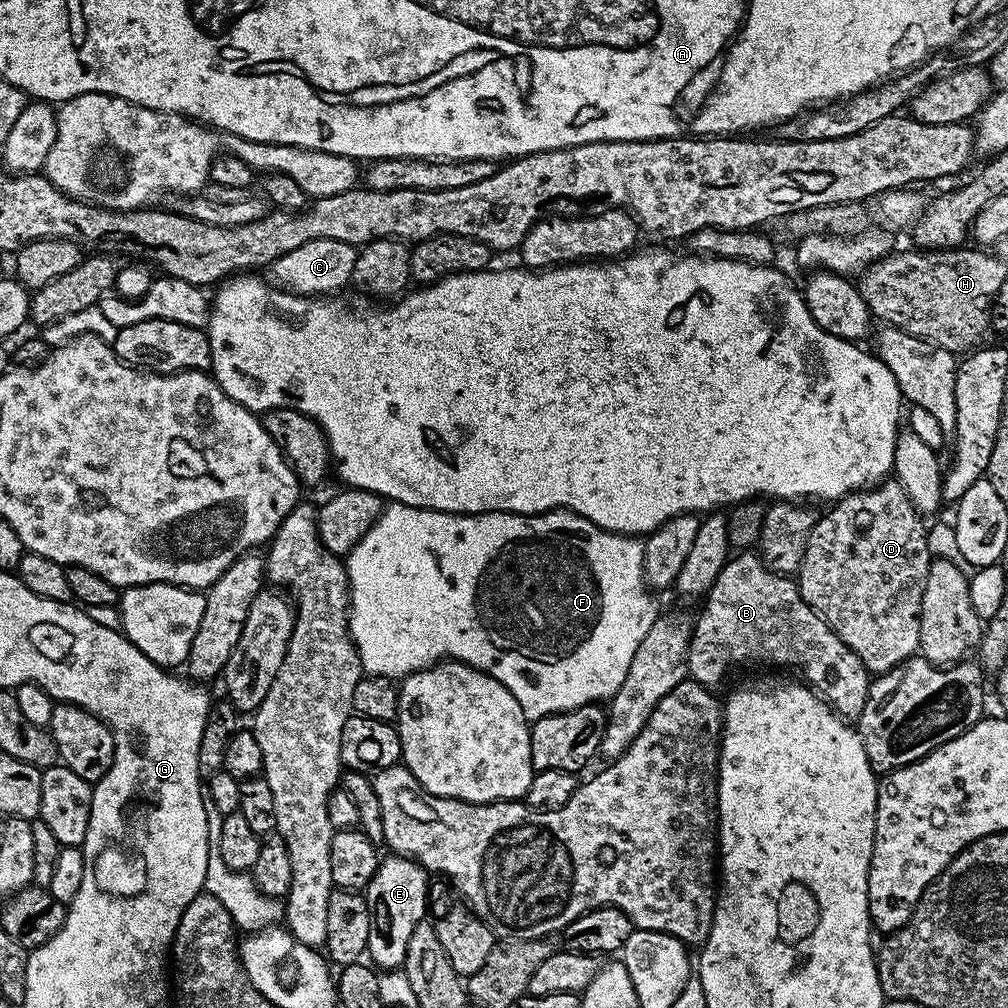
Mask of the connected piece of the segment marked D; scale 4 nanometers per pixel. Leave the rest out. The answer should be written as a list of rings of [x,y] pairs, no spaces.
[[[895,478],[885,479],[867,490],[849,492],[831,507],[825,516],[817,519],[808,535],[806,554],[798,573],[800,596],[846,642],[869,673],[899,669],[920,650],[922,590],[934,559],[934,553],[928,549],[925,521]]]

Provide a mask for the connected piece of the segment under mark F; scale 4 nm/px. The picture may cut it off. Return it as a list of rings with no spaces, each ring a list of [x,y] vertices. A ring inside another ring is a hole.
[[[393,503],[376,517],[371,530],[348,553],[346,567],[350,589],[348,634],[360,656],[361,669],[367,675],[403,678],[451,658],[502,682],[502,686],[514,694],[522,706],[524,717],[530,722],[555,712],[569,712],[584,704],[604,702],[615,696],[630,669],[638,644],[658,617],[656,604],[652,601],[653,593],[646,587],[644,578],[643,543],[634,536],[607,532],[566,508],[554,508],[539,516],[523,516],[517,512],[439,512],[429,508],[405,508],[402,504]]]

